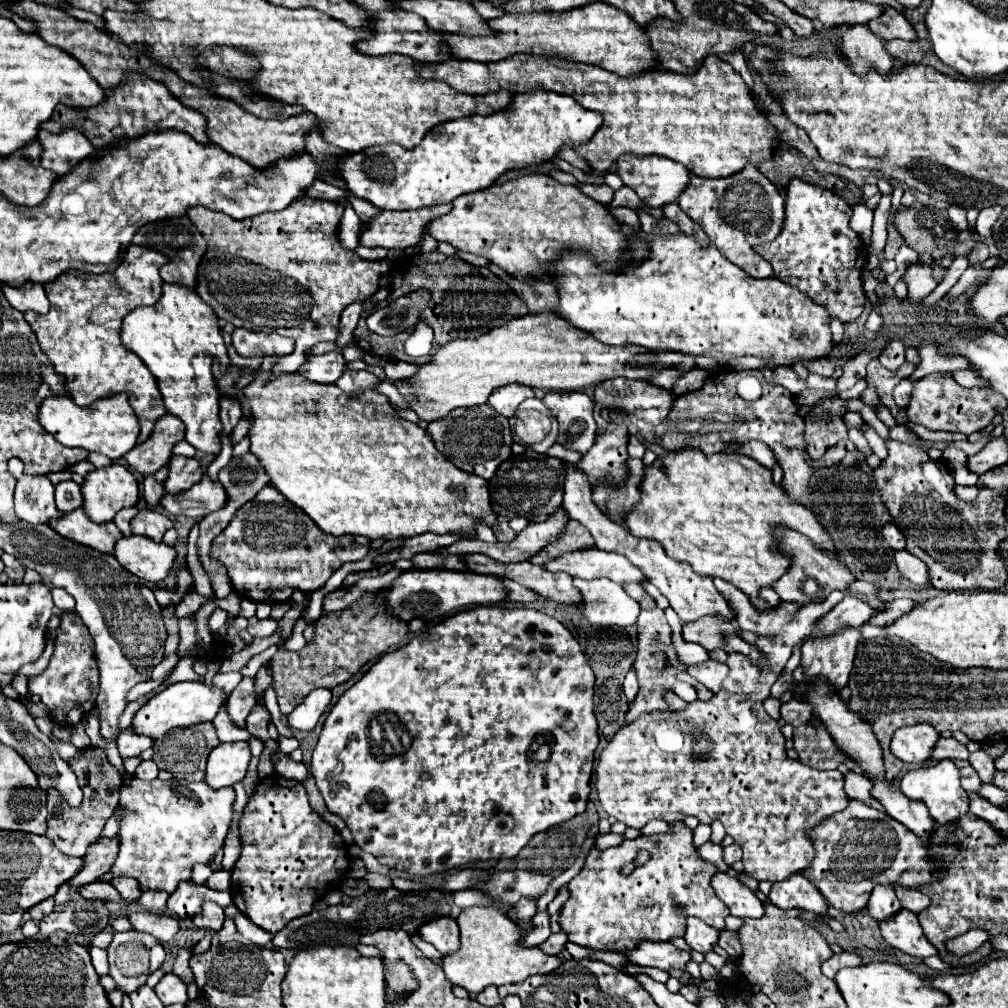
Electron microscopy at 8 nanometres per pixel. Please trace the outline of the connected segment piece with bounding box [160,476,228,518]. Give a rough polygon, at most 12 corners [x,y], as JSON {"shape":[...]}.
{"shape":[[204,476],[180,496],[166,494],[170,514],[204,518],[228,502],[218,480]]}

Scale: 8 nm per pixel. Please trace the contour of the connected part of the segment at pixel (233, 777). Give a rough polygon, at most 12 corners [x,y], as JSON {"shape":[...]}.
{"shape":[[248,742],[216,746],[206,782],[224,788],[240,782],[250,764]]}

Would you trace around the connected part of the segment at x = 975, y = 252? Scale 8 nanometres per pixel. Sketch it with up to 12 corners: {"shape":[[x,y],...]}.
{"shape":[[983,242],[967,256],[970,264],[984,262],[989,257],[989,249]]}

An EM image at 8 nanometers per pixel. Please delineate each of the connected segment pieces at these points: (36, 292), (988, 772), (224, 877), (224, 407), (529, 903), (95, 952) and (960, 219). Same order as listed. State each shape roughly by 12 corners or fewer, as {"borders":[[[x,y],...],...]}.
{"borders":[[[2,284],[6,300],[20,312],[48,314],[42,284]],[[984,750],[968,756],[970,766],[984,784],[996,774],[994,760]],[[214,872],[208,888],[228,890],[230,872]],[[228,394],[220,400],[222,436],[242,418],[242,406]],[[522,898],[508,912],[510,918],[532,918],[536,900]],[[92,946],[90,956],[100,976],[108,974],[108,954]],[[950,206],[950,220],[958,230],[966,230],[966,210]]]}

